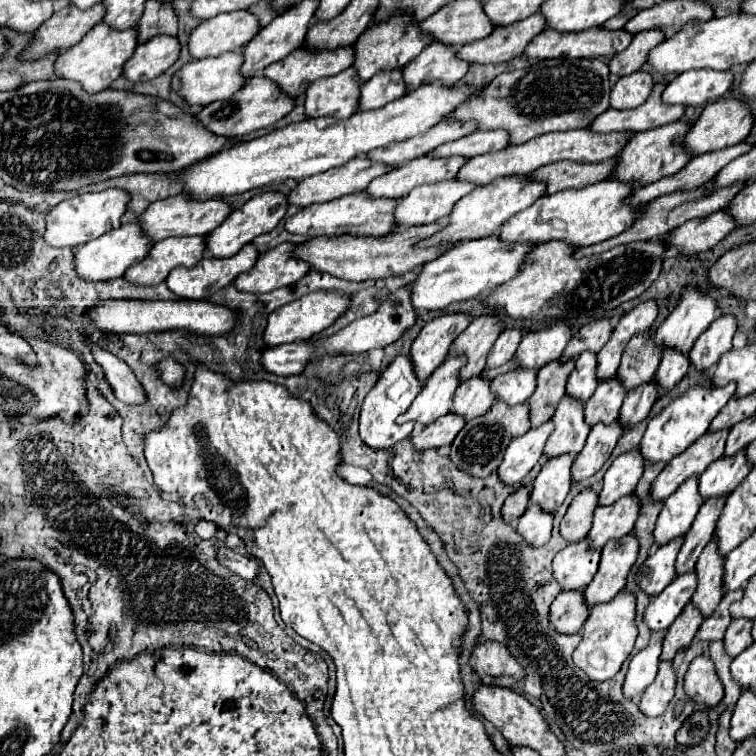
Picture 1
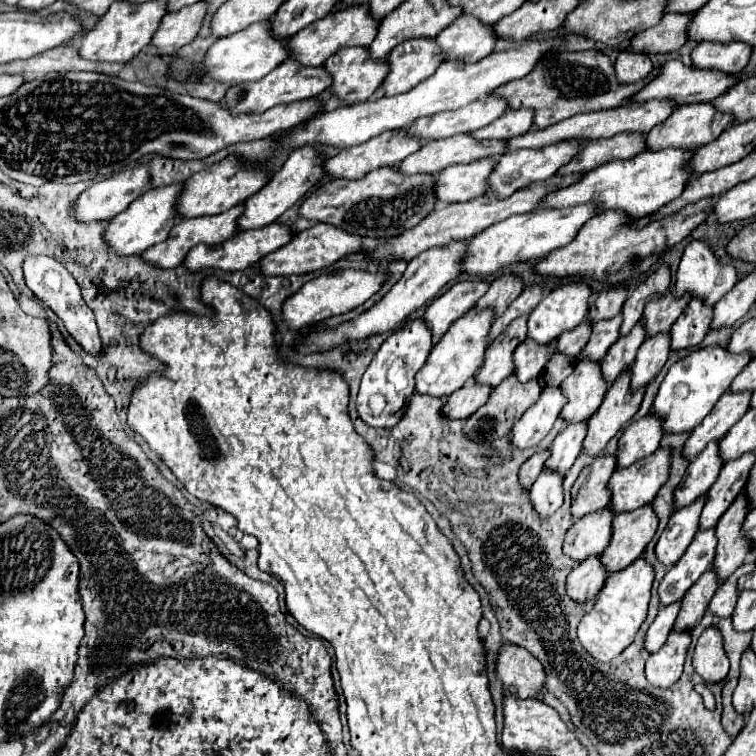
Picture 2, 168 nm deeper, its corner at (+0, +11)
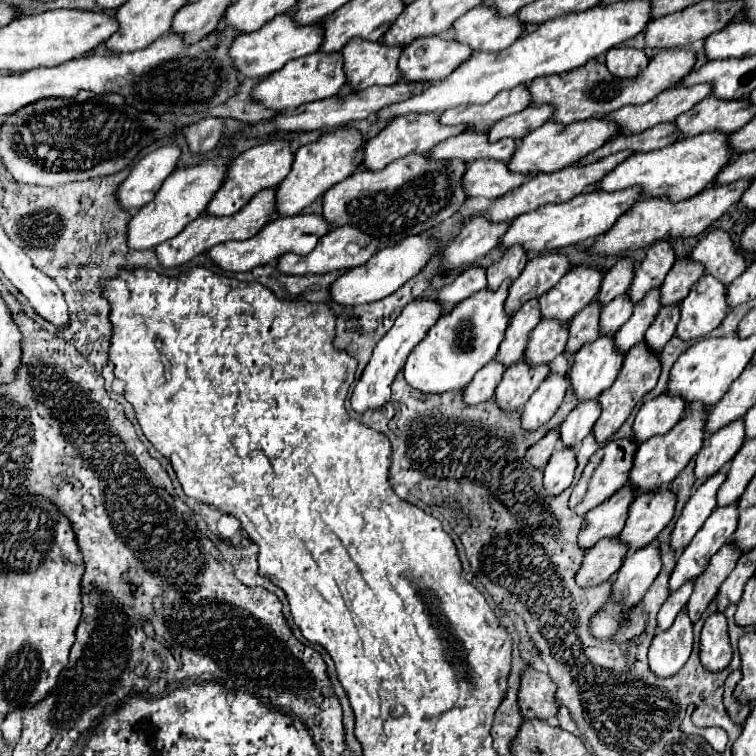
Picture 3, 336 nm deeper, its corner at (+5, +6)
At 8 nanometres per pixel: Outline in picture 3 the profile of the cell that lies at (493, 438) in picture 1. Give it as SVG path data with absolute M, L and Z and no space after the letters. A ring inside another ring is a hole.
M524 358L518 360L516 364L508 366L504 372L502 382L496 388L496 402L502 410L512 412L524 408L536 386L546 378L550 372L548 364L542 366L530 366Z

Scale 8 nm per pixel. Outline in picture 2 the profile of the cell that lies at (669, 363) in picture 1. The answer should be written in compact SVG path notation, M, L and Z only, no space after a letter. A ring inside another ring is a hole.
M689 301L685 313L677 319L677 325L673 325L671 329L671 351L681 351L699 345L709 331L711 317L713 309L705 309L701 301Z

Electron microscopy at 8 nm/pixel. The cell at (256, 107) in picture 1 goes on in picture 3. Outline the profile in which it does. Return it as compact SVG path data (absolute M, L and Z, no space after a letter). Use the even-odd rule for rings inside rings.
M314 52L302 58L290 60L282 70L270 74L268 78L262 78L260 84L254 88L254 100L274 110L292 110L306 102L316 102L316 100L336 96L344 84L346 84L346 74L344 74L342 54Z

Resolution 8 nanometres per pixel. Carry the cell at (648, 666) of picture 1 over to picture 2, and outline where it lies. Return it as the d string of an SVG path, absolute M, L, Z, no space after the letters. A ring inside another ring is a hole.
M679 603L659 609L655 621L651 623L651 627L647 629L647 635L645 635L645 647L643 647L645 655L653 655L661 649L663 641L667 641L667 635L675 623L677 613L679 613Z

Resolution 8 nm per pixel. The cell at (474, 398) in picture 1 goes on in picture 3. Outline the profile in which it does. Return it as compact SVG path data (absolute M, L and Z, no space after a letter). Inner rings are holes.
M538 298L528 300L510 320L510 326L506 330L506 338L500 344L498 356L504 366L512 366L514 362L518 362L526 350L530 332L534 330L534 326L540 322L540 306L538 306Z

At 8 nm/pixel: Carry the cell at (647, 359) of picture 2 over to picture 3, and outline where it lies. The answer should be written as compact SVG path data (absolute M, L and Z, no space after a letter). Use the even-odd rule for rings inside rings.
M662 306L660 308L654 322L650 324L650 328L644 334L644 338L646 338L652 352L660 354L664 344L674 336L678 318L680 318L680 306Z

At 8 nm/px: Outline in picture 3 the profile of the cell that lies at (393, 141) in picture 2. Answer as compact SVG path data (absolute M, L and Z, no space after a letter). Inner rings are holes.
M406 114L406 116L398 116L396 120L392 120L378 136L370 138L364 146L364 168L368 170L382 170L386 168L390 162L408 156L410 152L428 152L432 150L436 144L440 144L442 140L462 134L466 132L468 126L460 124L460 126L444 126L442 122L438 122L438 114Z

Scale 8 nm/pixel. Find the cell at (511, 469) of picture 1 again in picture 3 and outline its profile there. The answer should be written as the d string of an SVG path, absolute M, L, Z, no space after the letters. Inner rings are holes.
M550 372L542 384L536 388L536 392L530 396L522 410L522 424L526 430L536 430L542 424L546 424L558 406L564 400L564 394L568 390L568 380L566 376Z

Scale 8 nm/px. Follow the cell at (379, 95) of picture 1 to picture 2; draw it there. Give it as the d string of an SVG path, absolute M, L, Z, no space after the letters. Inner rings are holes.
M409 39L397 45L387 57L389 73L381 83L385 95L391 97L409 91L413 85L433 75L441 61L433 39Z

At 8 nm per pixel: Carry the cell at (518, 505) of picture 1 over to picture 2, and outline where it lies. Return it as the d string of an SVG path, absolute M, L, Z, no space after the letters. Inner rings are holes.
M537 451L521 469L519 469L519 485L529 489L533 485L533 481L539 477L539 473L543 471L543 463L549 457L549 451Z

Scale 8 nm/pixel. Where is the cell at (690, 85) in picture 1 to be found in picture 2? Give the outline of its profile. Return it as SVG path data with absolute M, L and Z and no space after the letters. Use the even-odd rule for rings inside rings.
M733 41L733 45L697 45L691 53L691 61L697 69L717 69L733 75L747 65L749 55L751 45Z

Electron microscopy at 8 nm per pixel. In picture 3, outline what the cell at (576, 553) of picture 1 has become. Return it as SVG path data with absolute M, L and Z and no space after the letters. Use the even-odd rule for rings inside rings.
M628 484L620 488L612 498L596 506L584 516L584 526L580 530L580 546L592 548L600 538L618 536L628 518L628 508L636 496L636 490Z

